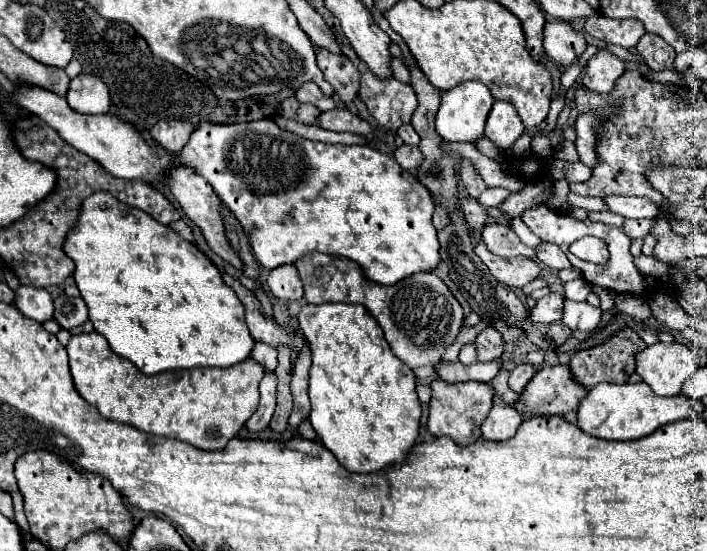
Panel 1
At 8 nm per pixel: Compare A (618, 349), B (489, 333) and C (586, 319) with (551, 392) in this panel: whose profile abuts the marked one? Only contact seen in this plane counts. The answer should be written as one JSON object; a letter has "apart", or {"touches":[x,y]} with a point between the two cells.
{"A":{"touches":[574,378]},"B":"apart","C":"apart"}

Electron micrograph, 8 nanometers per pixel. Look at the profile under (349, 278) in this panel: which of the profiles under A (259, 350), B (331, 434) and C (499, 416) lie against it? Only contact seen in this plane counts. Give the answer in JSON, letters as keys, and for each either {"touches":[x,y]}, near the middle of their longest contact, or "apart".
{"A":"apart","B":{"touches":[374,319]},"C":"apart"}

